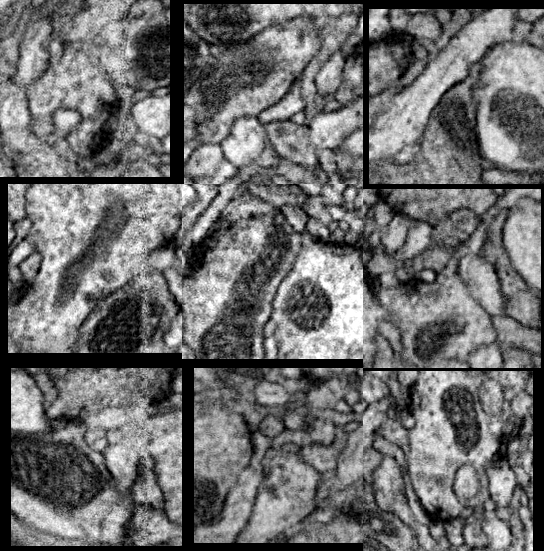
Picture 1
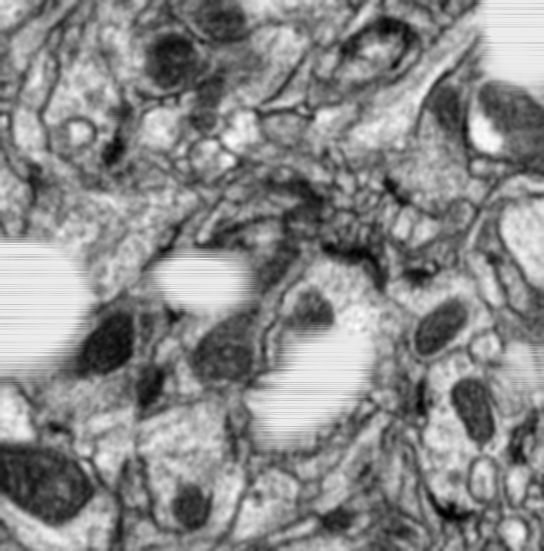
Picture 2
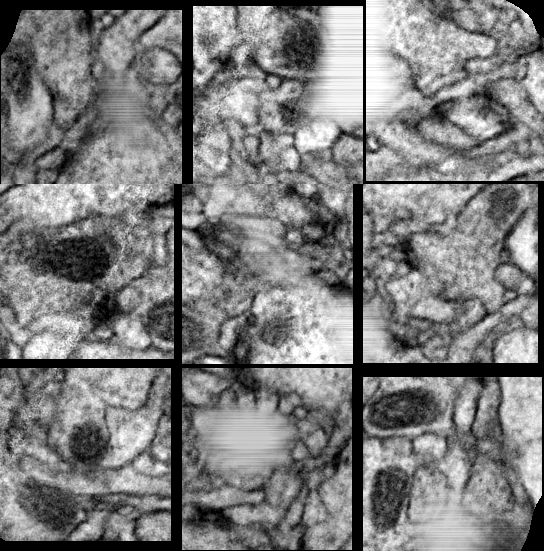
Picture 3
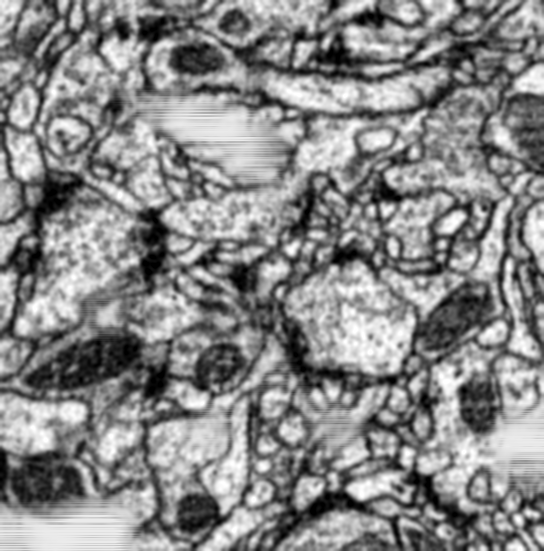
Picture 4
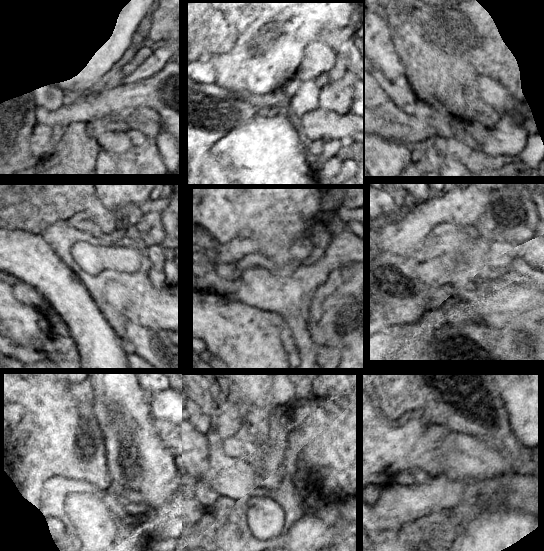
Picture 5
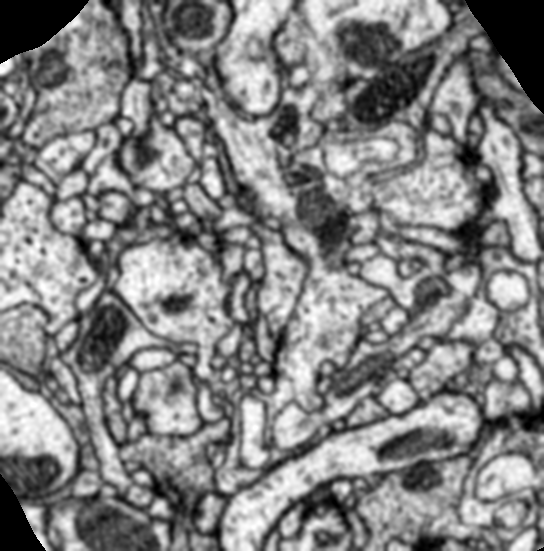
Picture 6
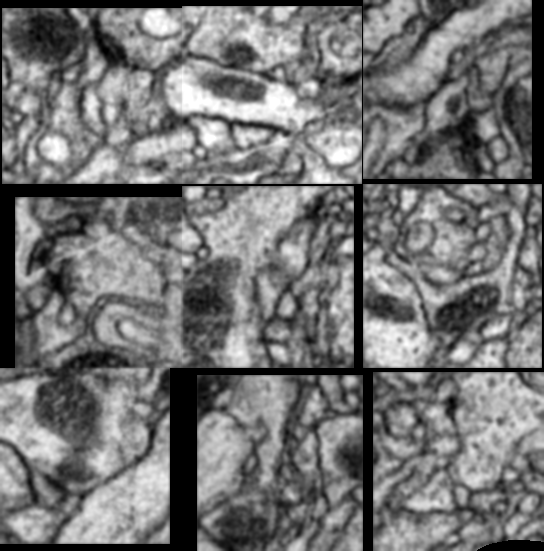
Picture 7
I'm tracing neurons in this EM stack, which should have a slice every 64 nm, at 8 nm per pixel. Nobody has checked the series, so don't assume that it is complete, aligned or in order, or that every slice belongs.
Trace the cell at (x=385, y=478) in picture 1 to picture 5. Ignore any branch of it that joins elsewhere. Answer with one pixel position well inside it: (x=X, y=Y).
(x=338, y=95)

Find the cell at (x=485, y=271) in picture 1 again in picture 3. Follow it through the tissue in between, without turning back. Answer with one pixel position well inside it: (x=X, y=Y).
(x=370, y=508)

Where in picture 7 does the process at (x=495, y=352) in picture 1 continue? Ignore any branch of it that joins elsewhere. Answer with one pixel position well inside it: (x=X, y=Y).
(x=498, y=326)

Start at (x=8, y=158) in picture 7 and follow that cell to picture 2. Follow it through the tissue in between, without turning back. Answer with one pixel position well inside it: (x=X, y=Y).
(x=41, y=79)

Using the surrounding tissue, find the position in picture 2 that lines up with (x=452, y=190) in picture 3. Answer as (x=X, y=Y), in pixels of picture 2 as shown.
(x=402, y=115)

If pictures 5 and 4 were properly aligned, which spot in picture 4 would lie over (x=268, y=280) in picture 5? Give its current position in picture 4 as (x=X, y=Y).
(x=284, y=278)

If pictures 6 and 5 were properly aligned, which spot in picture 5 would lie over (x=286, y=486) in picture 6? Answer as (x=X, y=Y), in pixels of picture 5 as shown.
(x=61, y=289)

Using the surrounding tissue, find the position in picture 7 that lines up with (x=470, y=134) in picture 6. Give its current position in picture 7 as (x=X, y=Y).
(x=47, y=297)

